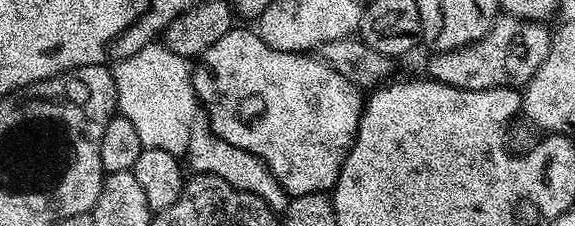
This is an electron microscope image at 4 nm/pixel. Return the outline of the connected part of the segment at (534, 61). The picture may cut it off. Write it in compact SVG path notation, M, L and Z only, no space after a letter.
M498 16L483 39L442 53L430 52L428 76L444 85L459 87L466 93L481 93L484 88L524 87L535 71L539 71L543 59L547 59L551 40L549 27L522 17Z

